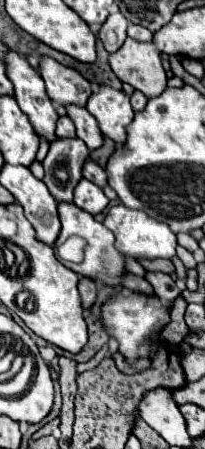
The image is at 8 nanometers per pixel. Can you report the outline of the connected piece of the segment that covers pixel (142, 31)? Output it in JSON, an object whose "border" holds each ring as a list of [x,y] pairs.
{"border":[[[130,23],[128,25],[127,34],[131,38],[143,42],[150,42],[153,39],[153,34],[149,30],[147,30],[147,28],[135,25],[133,23]]]}

